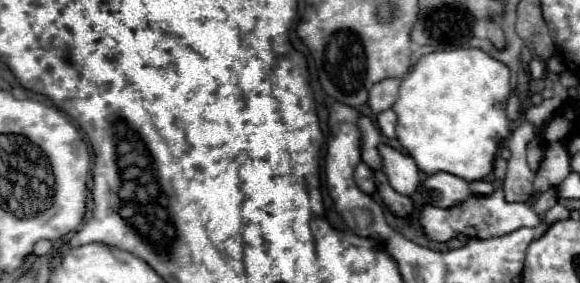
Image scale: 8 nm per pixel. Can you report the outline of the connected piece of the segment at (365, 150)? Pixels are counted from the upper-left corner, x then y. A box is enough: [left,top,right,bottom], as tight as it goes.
[357,116,381,168]

